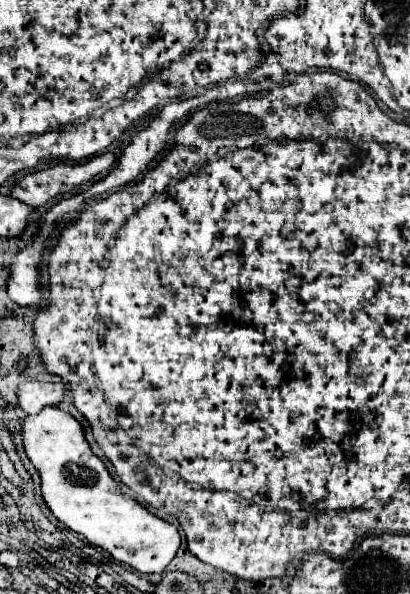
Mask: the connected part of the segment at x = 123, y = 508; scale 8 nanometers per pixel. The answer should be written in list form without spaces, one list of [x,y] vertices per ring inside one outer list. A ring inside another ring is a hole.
[[[47,406],[41,414],[27,416],[23,422],[23,446],[39,470],[43,500],[57,520],[141,574],[167,568],[179,550],[179,530],[119,492],[119,484],[111,478],[103,460],[93,454],[83,426],[69,412]]]

